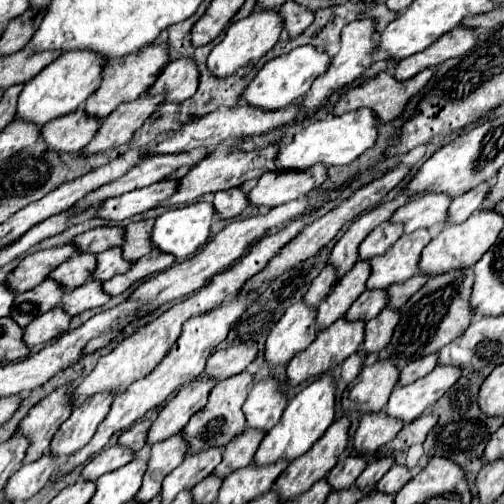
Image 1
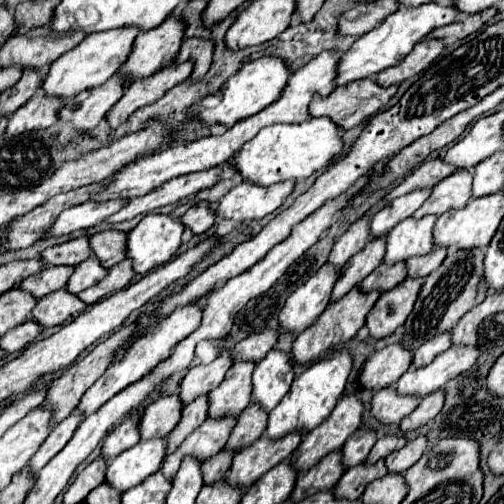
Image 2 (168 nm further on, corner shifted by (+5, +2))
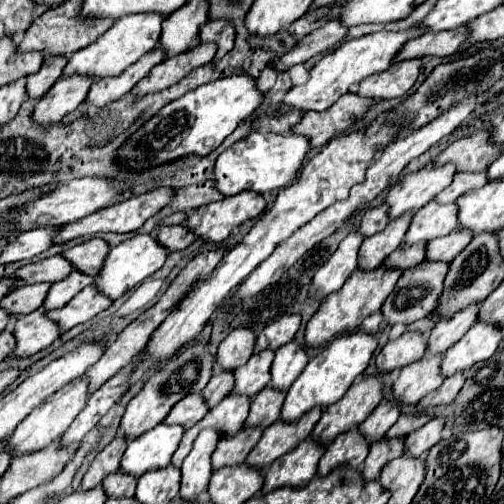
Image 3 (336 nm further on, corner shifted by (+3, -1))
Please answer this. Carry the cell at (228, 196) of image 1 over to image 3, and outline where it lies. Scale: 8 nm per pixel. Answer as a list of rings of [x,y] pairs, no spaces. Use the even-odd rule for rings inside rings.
[[[159,225],[157,241],[161,241],[161,245],[165,245],[165,249],[183,251],[185,247],[189,247],[195,241],[195,235],[185,225],[173,225],[173,227]]]

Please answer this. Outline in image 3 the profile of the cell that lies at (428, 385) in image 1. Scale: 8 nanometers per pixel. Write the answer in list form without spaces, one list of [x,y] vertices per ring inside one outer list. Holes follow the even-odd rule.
[[[477,321],[465,333],[465,337],[461,337],[461,341],[457,341],[457,345],[447,349],[443,365],[441,365],[441,375],[449,377],[457,371],[471,369],[479,361],[487,361],[495,353],[501,339],[503,339],[501,329],[497,329],[489,323]]]

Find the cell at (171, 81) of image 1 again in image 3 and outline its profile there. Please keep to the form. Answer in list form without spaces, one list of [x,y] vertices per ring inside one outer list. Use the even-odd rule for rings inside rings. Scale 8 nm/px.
[[[207,21],[201,27],[199,37],[201,37],[203,43],[209,43],[209,41],[217,43],[219,49],[217,49],[215,59],[221,59],[221,57],[225,57],[233,49],[235,29],[233,29],[233,23],[231,21]]]

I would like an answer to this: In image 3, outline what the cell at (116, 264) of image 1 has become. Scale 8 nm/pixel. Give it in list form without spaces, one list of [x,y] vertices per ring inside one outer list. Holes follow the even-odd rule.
[[[73,271],[69,277],[65,277],[61,281],[55,281],[49,287],[49,293],[47,293],[45,301],[43,301],[43,307],[45,309],[57,309],[57,307],[67,305],[67,301],[73,295],[77,295],[81,289],[85,289],[87,285],[91,285],[91,281],[93,281],[93,277]]]

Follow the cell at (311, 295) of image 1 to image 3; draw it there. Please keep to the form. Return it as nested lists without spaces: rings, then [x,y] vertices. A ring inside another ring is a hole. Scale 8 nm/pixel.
[[[383,201],[379,207],[373,207],[373,209],[369,209],[363,215],[363,221],[361,221],[361,229],[359,231],[365,237],[369,237],[373,233],[379,233],[387,223],[389,223],[389,205]]]

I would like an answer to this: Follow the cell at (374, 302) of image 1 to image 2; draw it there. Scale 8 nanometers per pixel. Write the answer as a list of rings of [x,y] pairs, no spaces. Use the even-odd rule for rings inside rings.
[[[401,262],[401,264],[395,264],[395,266],[385,266],[385,264],[381,264],[381,266],[377,266],[377,268],[359,284],[359,290],[361,290],[363,294],[369,294],[369,292],[373,292],[373,290],[377,290],[377,292],[383,294],[383,292],[399,286],[399,282],[405,280],[405,274],[407,274],[407,270],[405,270],[405,264],[403,264],[403,262]]]

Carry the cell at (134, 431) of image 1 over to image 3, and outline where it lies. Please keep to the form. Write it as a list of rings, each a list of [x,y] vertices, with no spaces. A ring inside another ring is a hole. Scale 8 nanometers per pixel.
[[[193,393],[189,397],[183,397],[173,409],[171,413],[167,415],[165,423],[173,425],[173,423],[179,423],[183,425],[185,429],[193,427],[197,421],[201,421],[205,417],[205,413],[209,411],[207,403],[205,403],[205,397],[201,393]]]

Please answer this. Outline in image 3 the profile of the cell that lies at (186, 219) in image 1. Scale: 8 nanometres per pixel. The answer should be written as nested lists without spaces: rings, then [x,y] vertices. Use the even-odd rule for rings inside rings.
[[[135,235],[133,239],[123,241],[117,247],[111,247],[109,255],[103,261],[101,273],[97,273],[93,285],[95,285],[97,293],[101,293],[101,295],[109,297],[111,301],[115,301],[125,291],[131,291],[135,285],[139,285],[141,281],[151,277],[157,269],[161,269],[165,259],[167,259],[167,253],[169,251],[165,247],[161,247],[155,237],[151,237],[151,235]]]

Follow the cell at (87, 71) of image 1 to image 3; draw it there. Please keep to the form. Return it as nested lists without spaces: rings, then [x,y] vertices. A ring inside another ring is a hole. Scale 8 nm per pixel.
[[[131,13],[129,17],[121,17],[121,21],[115,21],[115,25],[105,31],[95,43],[89,47],[73,53],[67,67],[63,69],[63,75],[71,73],[85,73],[93,77],[107,77],[107,75],[119,75],[129,65],[133,65],[137,59],[141,59],[145,53],[155,49],[161,39],[161,23],[165,17],[157,17],[155,13]]]

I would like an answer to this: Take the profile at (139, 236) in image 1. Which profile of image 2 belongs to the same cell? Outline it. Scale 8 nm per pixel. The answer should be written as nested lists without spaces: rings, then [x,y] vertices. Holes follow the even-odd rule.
[[[103,230],[91,236],[91,248],[105,268],[111,268],[127,256],[127,232]]]

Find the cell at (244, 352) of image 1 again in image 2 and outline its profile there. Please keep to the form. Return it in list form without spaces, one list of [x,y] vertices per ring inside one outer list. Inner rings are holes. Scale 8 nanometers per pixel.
[[[263,330],[259,334],[247,336],[231,348],[233,362],[259,362],[275,346],[277,336],[277,330]]]

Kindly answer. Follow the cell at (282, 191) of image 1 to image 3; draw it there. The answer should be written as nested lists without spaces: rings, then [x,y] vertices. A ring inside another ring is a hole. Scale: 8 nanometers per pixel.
[[[237,193],[237,197],[225,197],[221,201],[201,205],[191,215],[187,215],[185,225],[195,233],[195,237],[203,241],[221,243],[229,237],[229,233],[245,223],[247,219],[255,219],[263,213],[265,201],[259,193]]]

